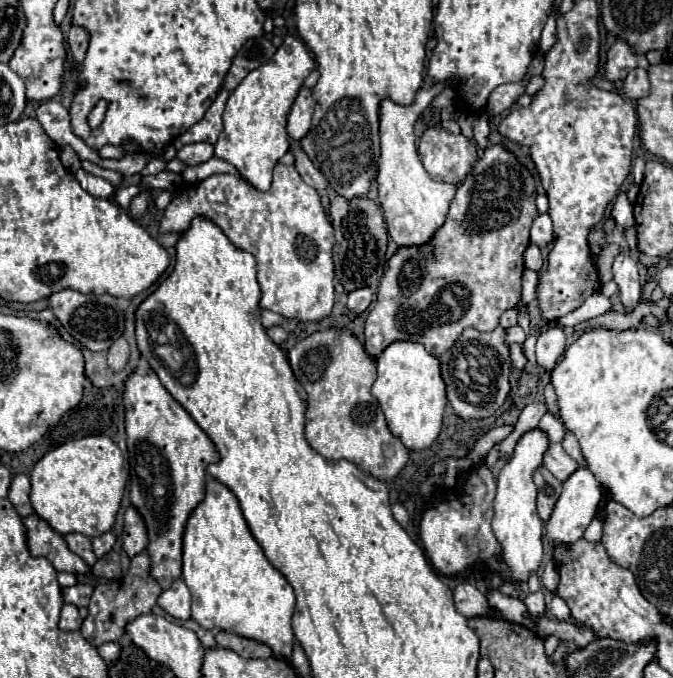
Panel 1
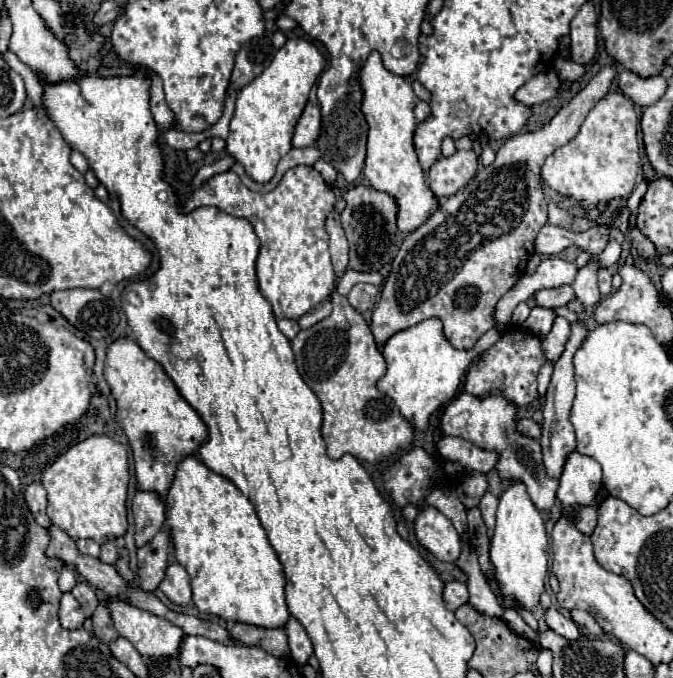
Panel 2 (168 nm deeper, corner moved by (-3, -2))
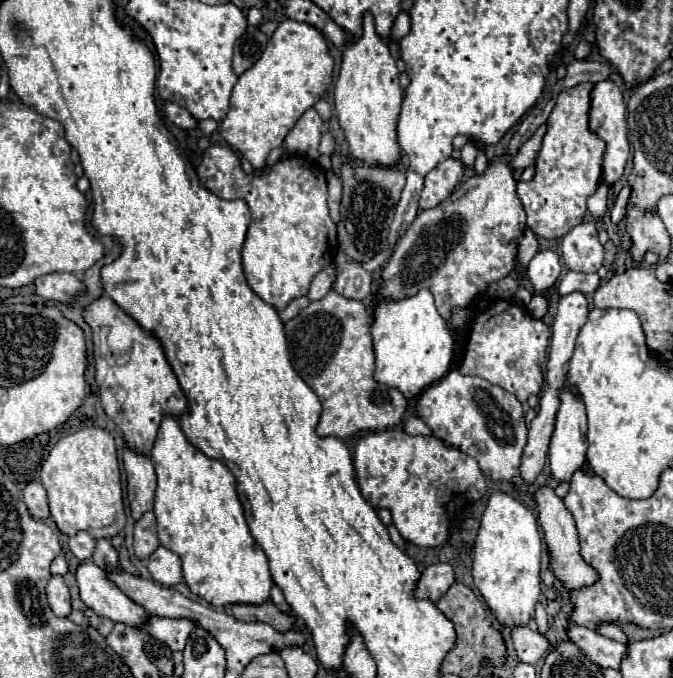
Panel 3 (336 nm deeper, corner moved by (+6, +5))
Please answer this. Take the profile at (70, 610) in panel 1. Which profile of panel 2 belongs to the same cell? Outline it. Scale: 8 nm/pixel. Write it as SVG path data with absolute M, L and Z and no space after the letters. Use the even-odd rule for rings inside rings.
M63 593L59 601L59 621L65 629L81 629L85 615L77 605L77 599L71 593Z

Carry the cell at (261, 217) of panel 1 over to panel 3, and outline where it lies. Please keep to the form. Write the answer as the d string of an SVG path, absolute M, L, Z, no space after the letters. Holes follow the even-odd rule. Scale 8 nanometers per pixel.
M210 146L196 174L200 184L218 198L240 198L250 208L254 222L250 222L242 248L242 266L250 288L276 310L284 310L290 300L306 296L316 272L326 268L338 250L336 224L326 206L324 170L304 158L300 164L300 156L286 156L266 176L250 176L240 168L240 158L232 148Z

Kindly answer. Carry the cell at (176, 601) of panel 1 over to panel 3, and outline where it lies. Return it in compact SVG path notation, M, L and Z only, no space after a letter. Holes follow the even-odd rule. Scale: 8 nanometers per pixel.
M160 546L156 554L152 554L152 558L148 560L148 570L152 578L164 586L176 586L178 582L182 582L180 558L164 546Z

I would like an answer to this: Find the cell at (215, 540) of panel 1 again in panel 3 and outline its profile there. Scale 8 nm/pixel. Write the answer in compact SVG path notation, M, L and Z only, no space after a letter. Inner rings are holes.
M166 416L160 424L158 438L152 448L150 456L158 486L154 498L154 514L158 520L158 538L160 544L172 552L176 552L182 560L184 580L192 594L204 598L212 606L226 606L226 604L264 604L270 600L270 590L274 586L268 570L268 558L264 550L256 544L250 534L250 528L244 518L242 504L236 494L236 480L232 472L218 460L206 458L200 450L196 450L180 430L180 424Z

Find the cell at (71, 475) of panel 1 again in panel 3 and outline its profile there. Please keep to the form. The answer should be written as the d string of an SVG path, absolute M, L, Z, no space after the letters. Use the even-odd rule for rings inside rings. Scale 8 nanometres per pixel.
M96 426L68 434L52 448L48 458L42 462L40 480L48 492L52 520L62 534L72 536L84 530L94 538L110 538L124 528L126 514L116 460L112 434Z

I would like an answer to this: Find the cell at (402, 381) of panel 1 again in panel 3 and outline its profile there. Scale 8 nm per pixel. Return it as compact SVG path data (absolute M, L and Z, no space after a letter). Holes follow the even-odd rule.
M420 290L420 294L400 302L380 304L374 310L372 338L376 354L374 380L402 392L408 400L420 396L424 388L444 378L450 368L454 338L436 312L434 298L428 290Z

